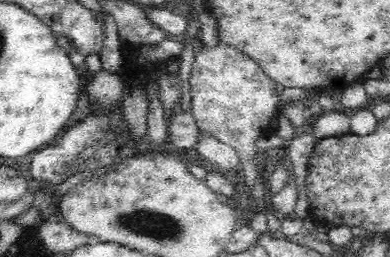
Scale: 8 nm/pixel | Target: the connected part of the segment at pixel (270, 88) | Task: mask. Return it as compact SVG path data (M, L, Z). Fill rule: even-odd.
M222 41L214 47L205 46L195 54L189 84L191 113L199 132L207 132L236 149L243 170L248 179L252 179L258 170L256 155L260 154L256 140L275 132L272 120L278 117L282 109L282 99L276 92L277 84L250 55Z

